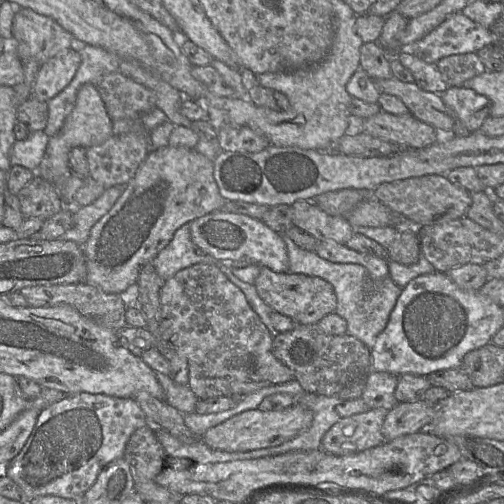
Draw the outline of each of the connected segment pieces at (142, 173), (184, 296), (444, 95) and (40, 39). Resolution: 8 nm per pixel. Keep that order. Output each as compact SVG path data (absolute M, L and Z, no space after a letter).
M166 146L148 153L133 178L110 211L91 229L83 246L87 273L85 283L105 293L122 294L135 285L141 268L152 260L171 242L175 232L185 224L220 210L227 202L220 194L214 178L213 161L196 149Z
M215 264L183 269L160 289L161 337L188 361L186 384L198 400L248 395L294 379L292 371L272 353L274 334L252 309L245 294Z
M448 87L439 95L454 115L456 122L469 134L479 131L482 123L489 116L490 99L470 88Z
M16 8L12 24L13 41L27 44L39 65L59 52L75 48L74 37L50 17L29 8Z

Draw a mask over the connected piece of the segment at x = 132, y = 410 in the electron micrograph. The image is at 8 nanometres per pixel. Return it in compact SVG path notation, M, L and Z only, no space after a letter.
M86 392L69 395L41 410L25 445L10 461L6 475L19 487L24 501L46 495L66 499L81 498L107 465L124 457L132 434L146 425L145 413L132 398Z

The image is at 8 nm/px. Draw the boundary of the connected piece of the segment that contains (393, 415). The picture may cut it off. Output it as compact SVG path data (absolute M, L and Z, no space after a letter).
M425 400L412 403L398 402L388 411L382 426L384 441L389 442L400 436L426 430L435 413L437 403L428 403Z

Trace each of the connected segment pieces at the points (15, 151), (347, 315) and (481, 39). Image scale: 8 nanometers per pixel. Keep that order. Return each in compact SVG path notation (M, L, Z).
M43 131L31 132L30 135L25 140L21 141L16 140L10 151L11 165L25 167L34 172L35 176L35 171L39 168L44 158L49 140L50 138Z
M281 234L288 252L288 271L292 274L316 276L329 282L335 291L337 306L335 312L347 322L347 334L356 337L369 349L375 345L377 336L385 329L389 316L402 292L392 279L372 278L361 264L334 263L321 258L313 251L297 246L285 234Z
M458 12L420 40L402 46L401 51L435 64L450 55L476 53L484 46L492 45L493 41L494 36L488 29Z

